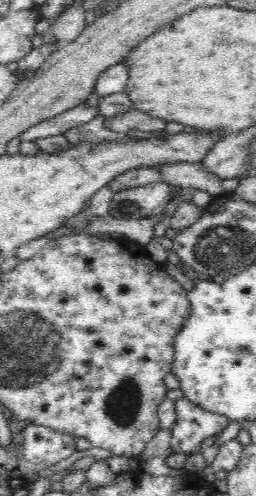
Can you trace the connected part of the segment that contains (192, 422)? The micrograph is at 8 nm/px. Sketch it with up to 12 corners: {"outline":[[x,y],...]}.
{"outline":[[185,398],[174,402],[169,453],[195,454],[229,423]]}

